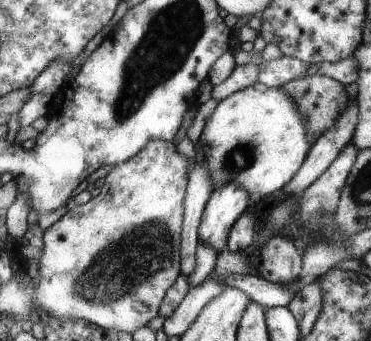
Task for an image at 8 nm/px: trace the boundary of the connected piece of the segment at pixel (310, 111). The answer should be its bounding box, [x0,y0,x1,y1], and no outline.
[281,73,350,140]

